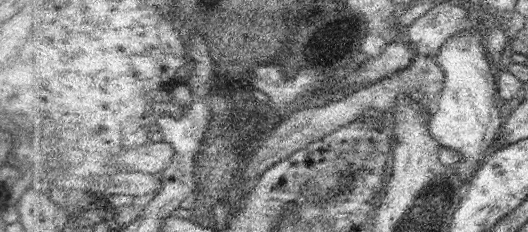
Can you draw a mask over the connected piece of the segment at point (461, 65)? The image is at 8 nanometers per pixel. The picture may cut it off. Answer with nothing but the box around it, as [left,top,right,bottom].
[430,30,503,184]

